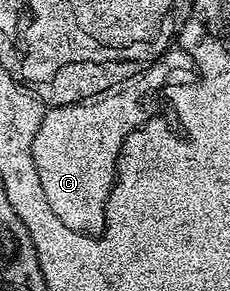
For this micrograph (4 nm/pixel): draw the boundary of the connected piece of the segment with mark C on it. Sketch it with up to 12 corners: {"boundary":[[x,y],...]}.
{"boundary":[[172,47],[95,99],[45,108],[34,167],[70,231],[104,232],[140,96],[195,82]]}

